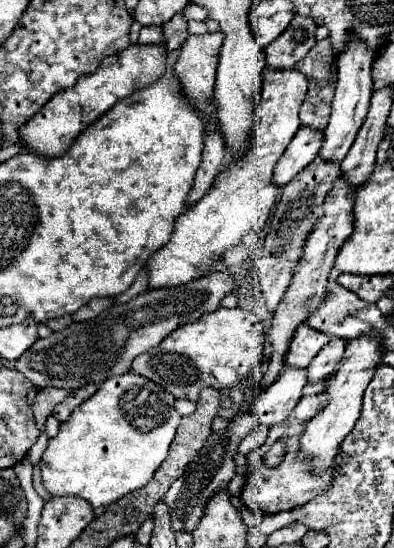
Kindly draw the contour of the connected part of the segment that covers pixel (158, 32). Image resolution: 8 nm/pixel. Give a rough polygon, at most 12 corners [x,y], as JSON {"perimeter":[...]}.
{"perimeter":[[142,27],[138,43],[160,43],[162,27]]}

